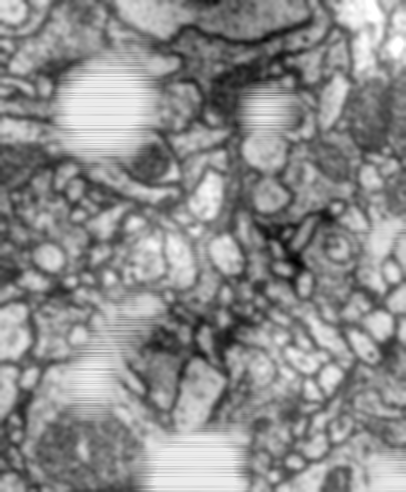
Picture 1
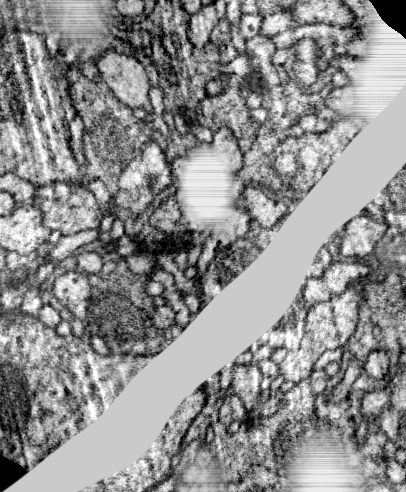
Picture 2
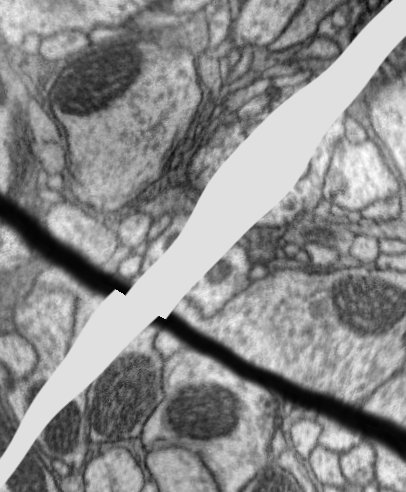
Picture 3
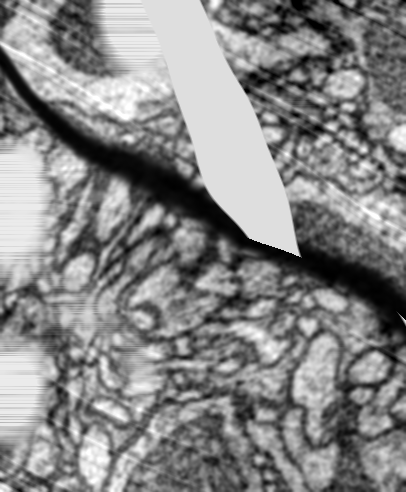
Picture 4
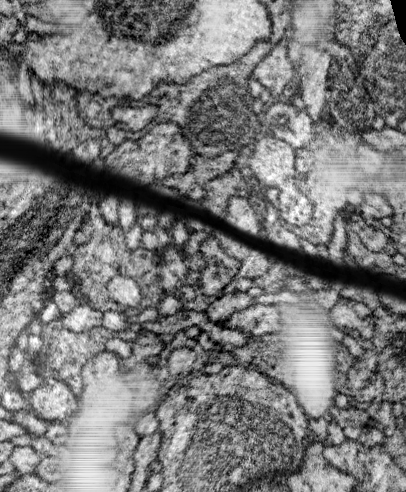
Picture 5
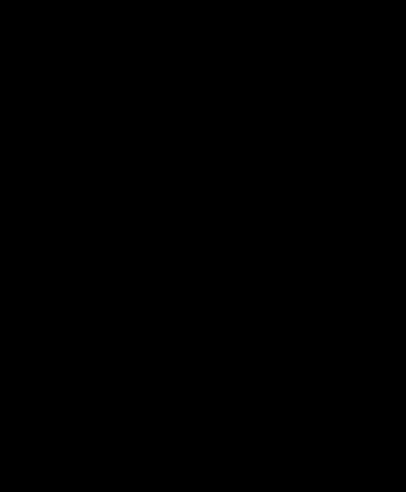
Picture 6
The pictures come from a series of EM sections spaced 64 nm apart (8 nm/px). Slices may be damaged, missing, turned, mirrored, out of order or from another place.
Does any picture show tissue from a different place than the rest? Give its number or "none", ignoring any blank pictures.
3

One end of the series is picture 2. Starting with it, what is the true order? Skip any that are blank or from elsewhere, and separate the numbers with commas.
2, 1, 5, 4

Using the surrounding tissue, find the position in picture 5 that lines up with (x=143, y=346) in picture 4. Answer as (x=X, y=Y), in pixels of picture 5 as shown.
(x=227, y=307)

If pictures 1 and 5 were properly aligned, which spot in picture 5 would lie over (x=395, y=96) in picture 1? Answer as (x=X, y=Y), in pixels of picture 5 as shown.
(x=365, y=58)

